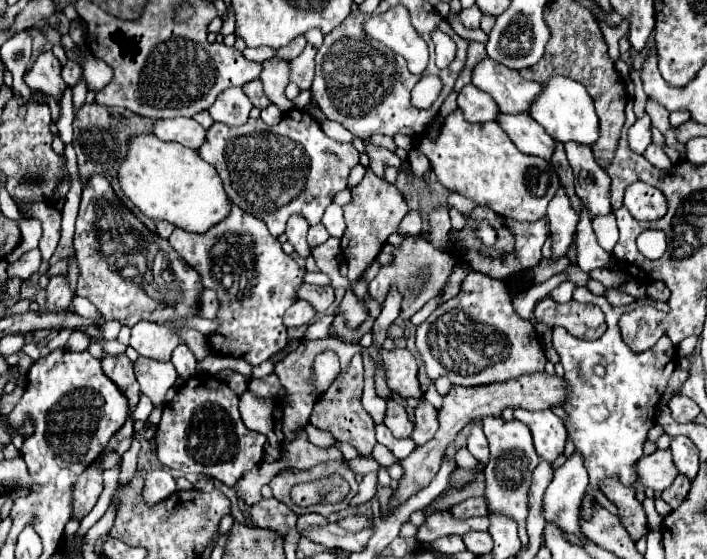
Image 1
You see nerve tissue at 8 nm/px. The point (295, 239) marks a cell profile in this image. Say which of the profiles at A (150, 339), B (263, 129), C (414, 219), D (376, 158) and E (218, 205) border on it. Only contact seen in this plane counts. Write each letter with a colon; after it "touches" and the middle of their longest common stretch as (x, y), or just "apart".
A: apart
B: touches (301, 215)
C: apart
D: apart
E: apart

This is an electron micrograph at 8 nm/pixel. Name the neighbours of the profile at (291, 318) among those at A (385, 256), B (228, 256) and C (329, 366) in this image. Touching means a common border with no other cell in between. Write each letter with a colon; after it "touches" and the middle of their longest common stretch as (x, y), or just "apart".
A: apart
B: touches (285, 312)
C: apart

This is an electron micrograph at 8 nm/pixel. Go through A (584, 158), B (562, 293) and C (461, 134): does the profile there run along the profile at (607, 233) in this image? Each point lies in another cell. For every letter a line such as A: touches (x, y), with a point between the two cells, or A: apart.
A: touches (601, 214)
B: apart
C: apart

